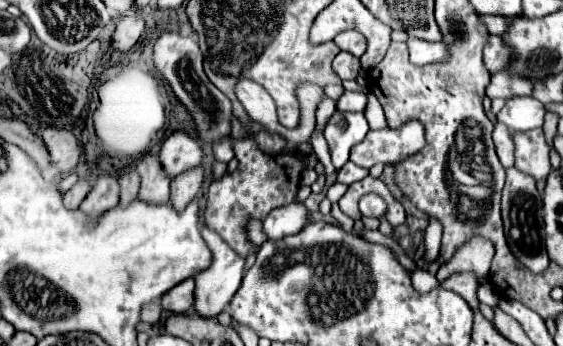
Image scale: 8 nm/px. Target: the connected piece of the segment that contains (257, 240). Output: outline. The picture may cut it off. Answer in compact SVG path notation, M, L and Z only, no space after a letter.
M257 220L249 222L249 226L247 226L247 236L249 236L249 240L251 240L255 246L261 246L261 244L267 240L267 234L263 232L263 224L257 222Z

